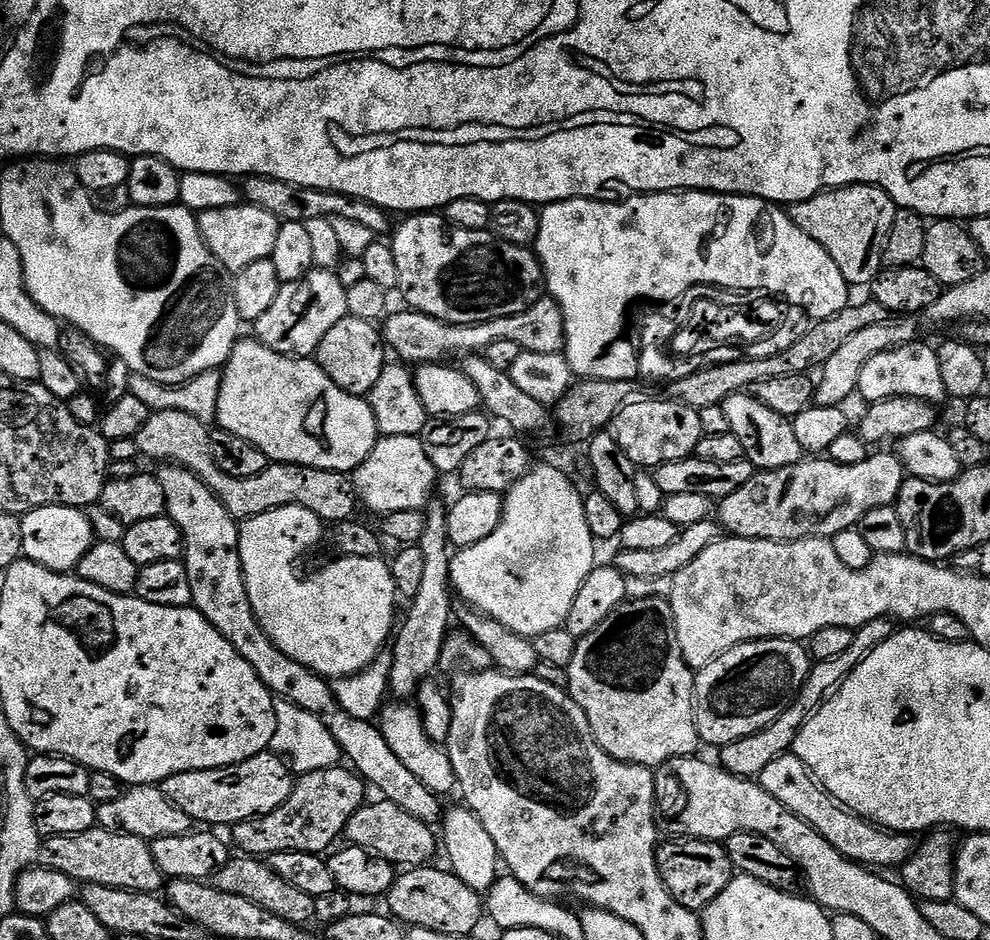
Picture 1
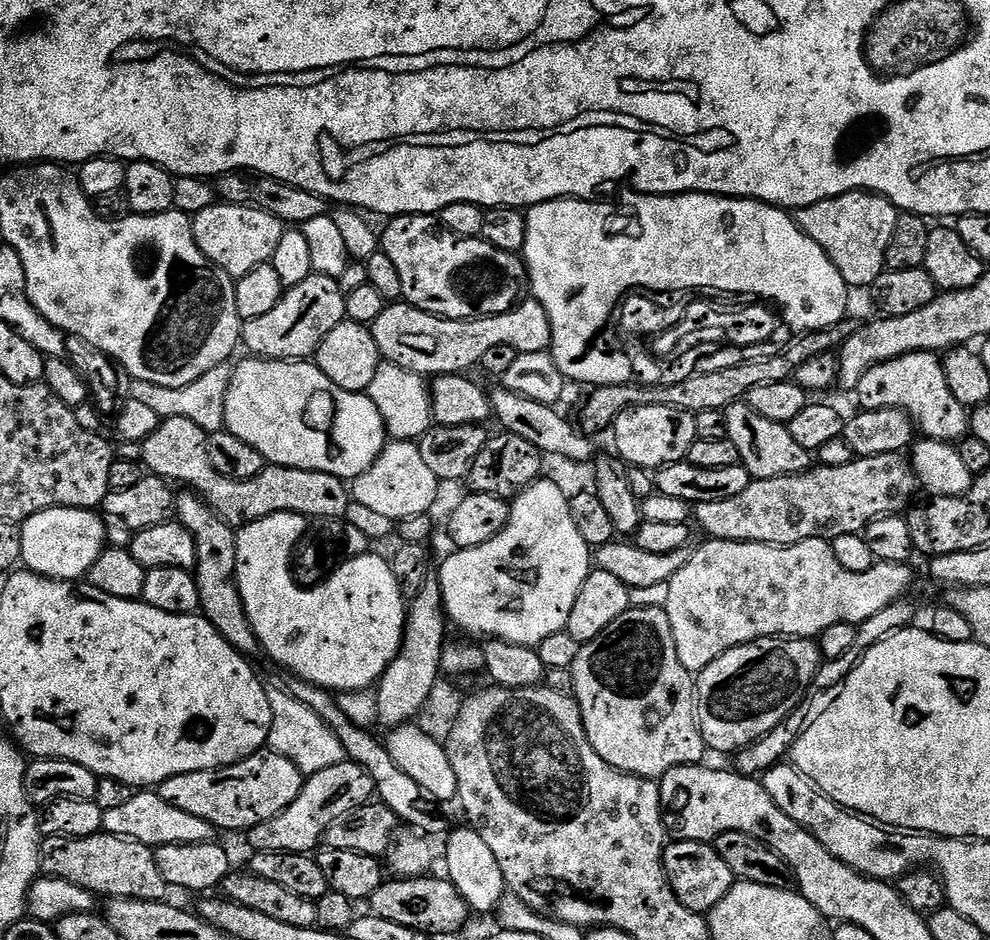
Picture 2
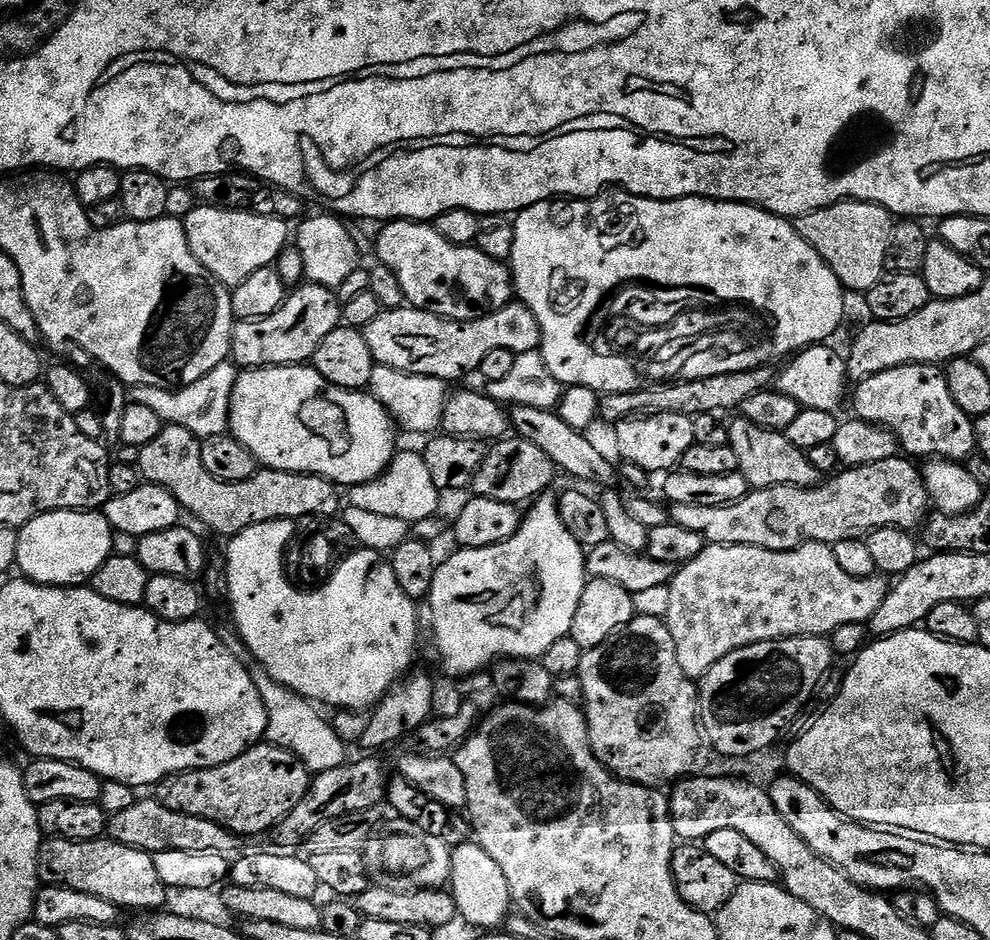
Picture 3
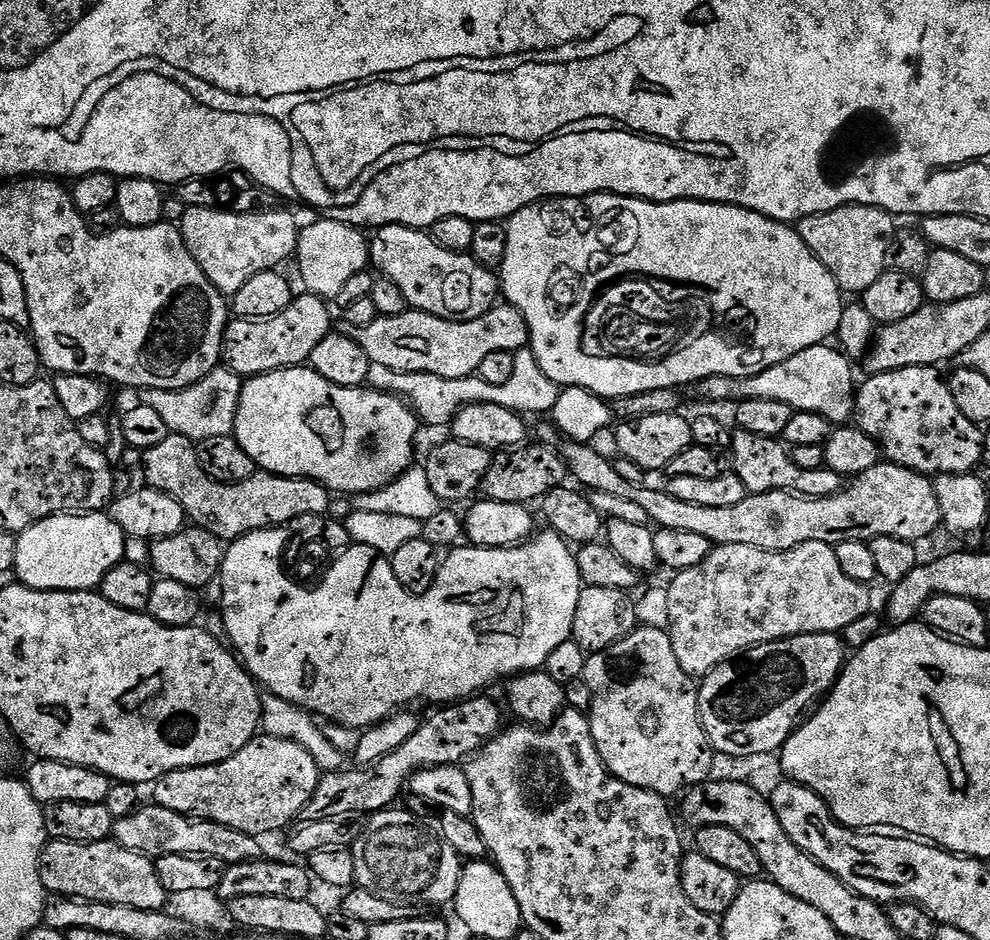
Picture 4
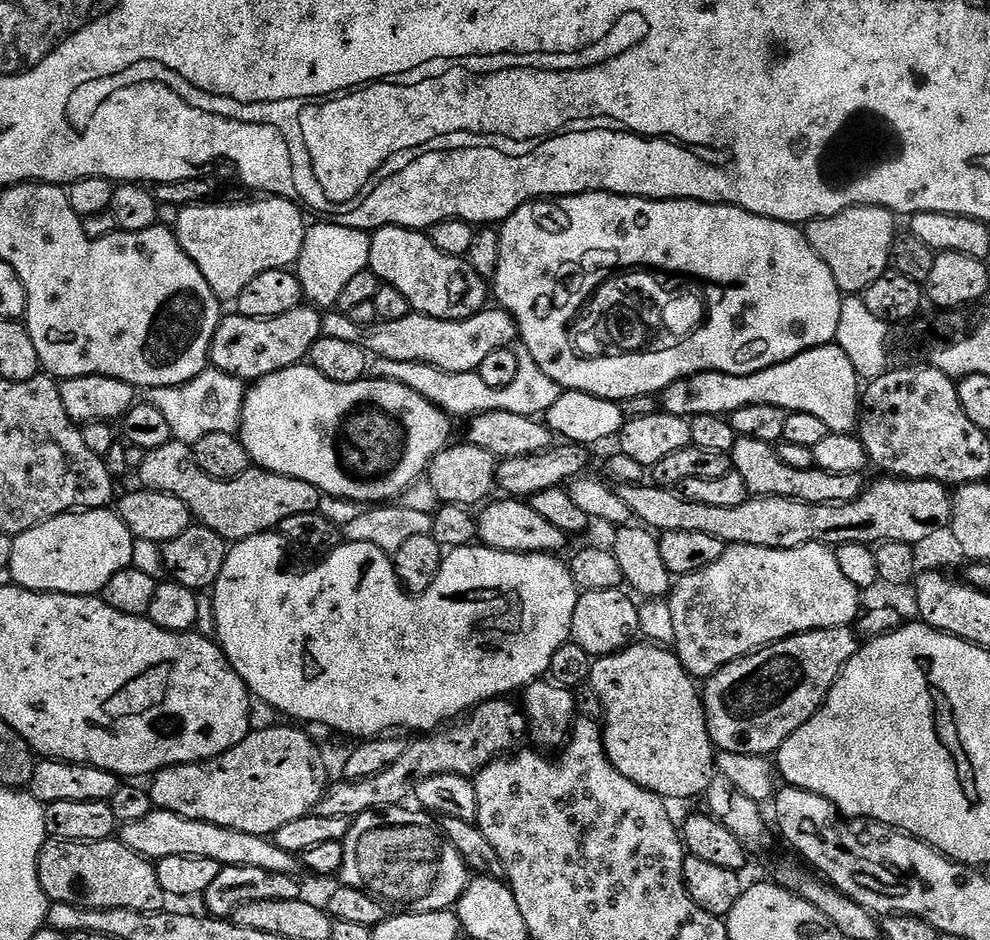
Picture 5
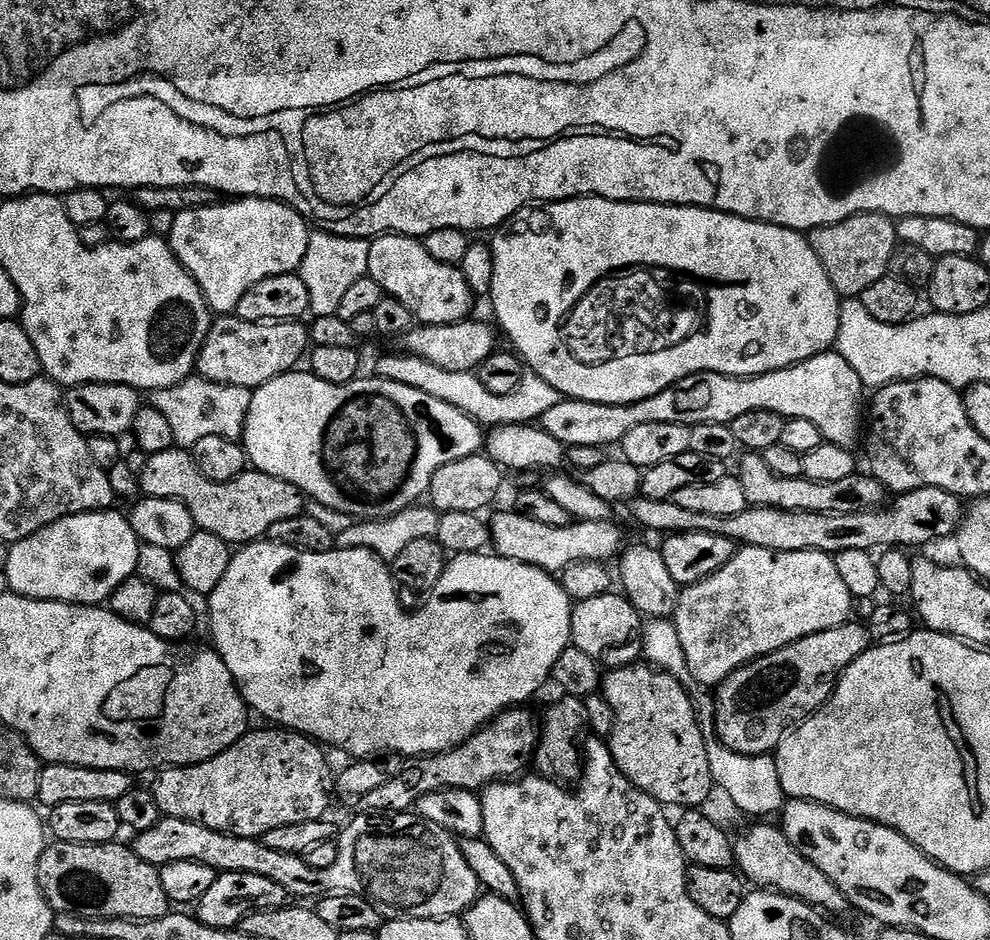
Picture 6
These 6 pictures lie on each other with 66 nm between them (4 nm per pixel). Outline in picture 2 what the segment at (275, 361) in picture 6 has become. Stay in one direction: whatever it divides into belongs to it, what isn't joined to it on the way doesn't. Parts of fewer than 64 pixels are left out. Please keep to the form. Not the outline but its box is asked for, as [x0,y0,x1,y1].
[242,276,346,362]

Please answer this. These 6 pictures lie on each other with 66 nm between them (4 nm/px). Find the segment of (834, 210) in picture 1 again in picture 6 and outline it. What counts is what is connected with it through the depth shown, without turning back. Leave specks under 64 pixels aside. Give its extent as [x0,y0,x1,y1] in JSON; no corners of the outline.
[807,212,898,298]

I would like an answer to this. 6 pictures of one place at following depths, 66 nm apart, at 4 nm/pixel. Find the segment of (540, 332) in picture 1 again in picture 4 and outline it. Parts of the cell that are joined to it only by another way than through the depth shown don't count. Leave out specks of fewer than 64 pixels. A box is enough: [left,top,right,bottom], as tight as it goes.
[354,302,530,378]

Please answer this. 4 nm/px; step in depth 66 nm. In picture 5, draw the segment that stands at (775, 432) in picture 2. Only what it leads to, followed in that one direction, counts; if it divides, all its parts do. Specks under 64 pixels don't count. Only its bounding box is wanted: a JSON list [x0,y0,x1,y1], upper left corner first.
[730,438,866,504]

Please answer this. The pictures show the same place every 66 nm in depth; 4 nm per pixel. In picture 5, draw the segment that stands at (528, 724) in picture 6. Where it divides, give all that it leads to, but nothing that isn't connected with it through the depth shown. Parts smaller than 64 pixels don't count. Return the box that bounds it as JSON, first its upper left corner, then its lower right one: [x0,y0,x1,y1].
[315,698,528,818]

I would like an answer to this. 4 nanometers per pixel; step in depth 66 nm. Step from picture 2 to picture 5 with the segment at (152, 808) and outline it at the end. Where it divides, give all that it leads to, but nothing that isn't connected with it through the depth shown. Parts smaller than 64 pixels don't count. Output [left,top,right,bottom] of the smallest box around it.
[118,810,298,875]

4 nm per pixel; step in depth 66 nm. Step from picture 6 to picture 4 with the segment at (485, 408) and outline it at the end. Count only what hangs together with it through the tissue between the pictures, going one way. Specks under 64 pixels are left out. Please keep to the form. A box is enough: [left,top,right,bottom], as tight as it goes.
[367,350,562,428]

